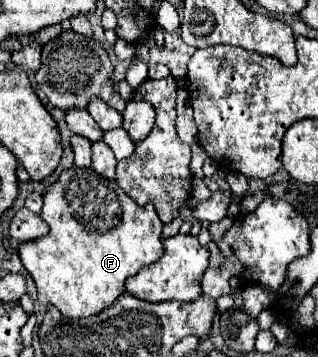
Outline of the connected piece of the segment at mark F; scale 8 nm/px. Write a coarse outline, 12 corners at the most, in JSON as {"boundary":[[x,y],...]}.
{"boundary":[[71,167],[21,243],[39,303],[91,317],[163,255],[163,223]]}

